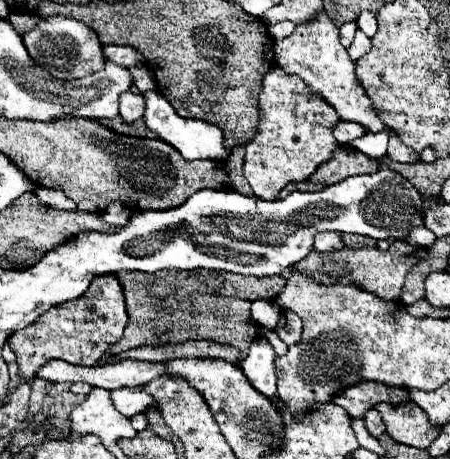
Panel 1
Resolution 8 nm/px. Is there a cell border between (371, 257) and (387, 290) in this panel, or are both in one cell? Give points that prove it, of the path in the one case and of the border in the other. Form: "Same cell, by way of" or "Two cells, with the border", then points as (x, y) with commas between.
Same cell, by way of (379, 273)

